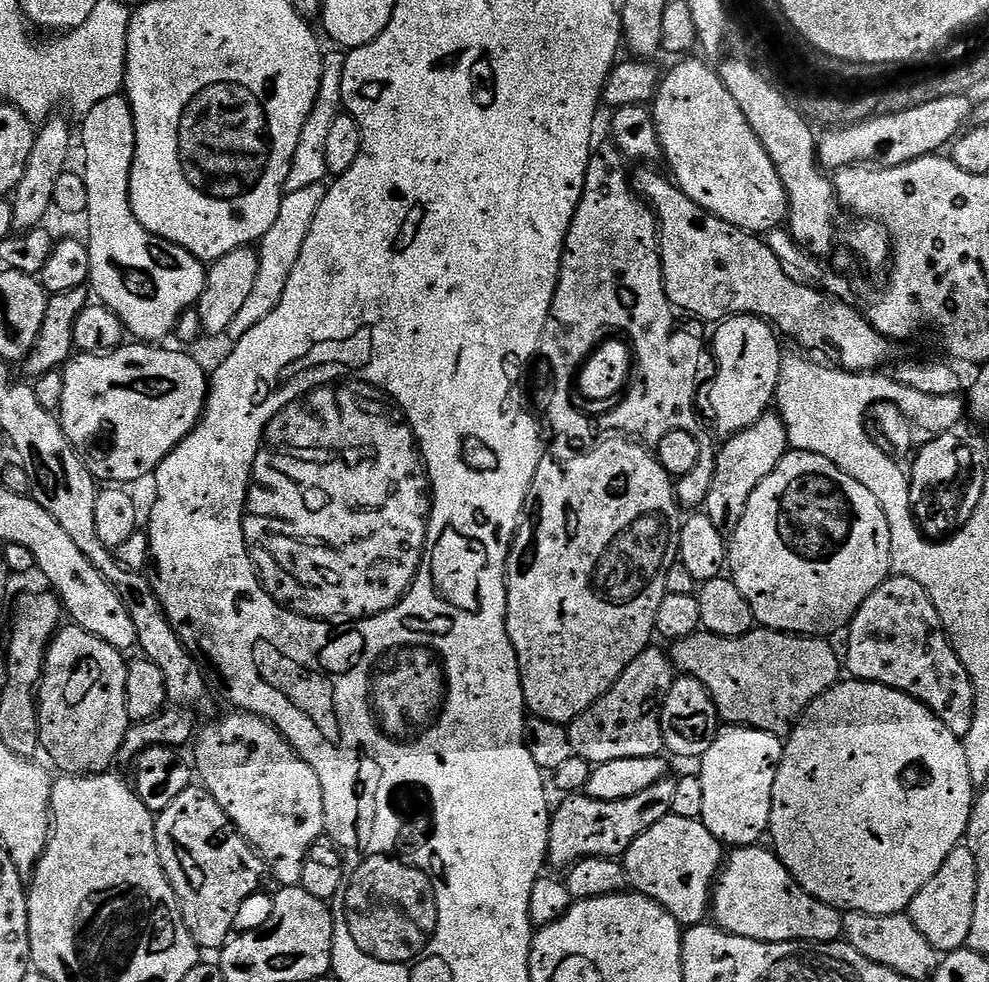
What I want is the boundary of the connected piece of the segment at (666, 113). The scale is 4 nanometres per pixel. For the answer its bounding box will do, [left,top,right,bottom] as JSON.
[650,58,788,234]

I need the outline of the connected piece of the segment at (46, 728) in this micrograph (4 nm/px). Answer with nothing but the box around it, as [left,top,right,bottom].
[38,626,129,776]

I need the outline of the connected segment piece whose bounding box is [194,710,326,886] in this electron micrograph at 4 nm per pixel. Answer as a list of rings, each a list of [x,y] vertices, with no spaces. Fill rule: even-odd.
[[[239,710],[231,714],[233,716],[210,725],[205,732],[203,729],[195,741],[194,768],[198,773],[199,783],[211,794],[214,802],[222,806],[226,818],[230,818],[236,830],[244,835],[244,839],[264,859],[267,871],[276,875],[277,885],[299,885],[302,862],[306,862],[310,846],[314,846],[314,842],[326,832],[322,786],[318,786],[318,774],[314,774],[314,770],[310,770],[310,766],[302,762],[287,739],[280,735],[280,729],[273,724]]]

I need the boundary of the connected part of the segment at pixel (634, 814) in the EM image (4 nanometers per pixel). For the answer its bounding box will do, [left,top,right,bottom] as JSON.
[547,778,676,870]

